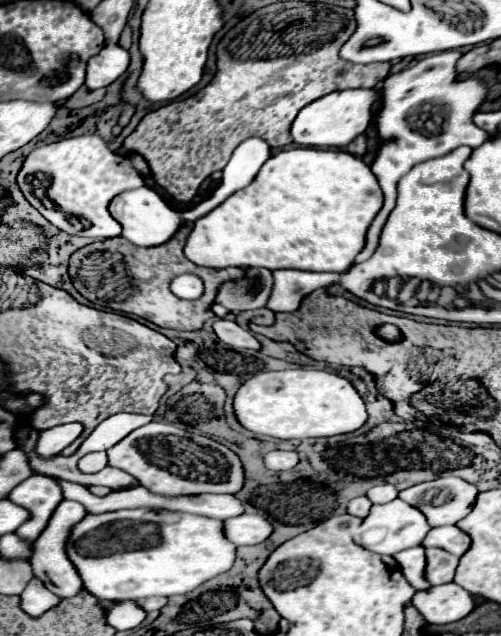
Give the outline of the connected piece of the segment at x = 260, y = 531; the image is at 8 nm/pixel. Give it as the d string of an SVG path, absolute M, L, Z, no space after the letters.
M241 514L241 516L229 518L229 520L223 522L223 534L235 546L259 544L259 542L269 538L271 522L267 522L265 516Z

